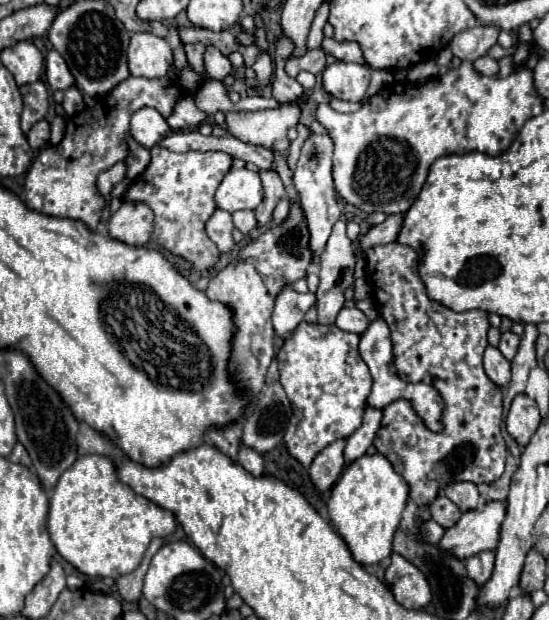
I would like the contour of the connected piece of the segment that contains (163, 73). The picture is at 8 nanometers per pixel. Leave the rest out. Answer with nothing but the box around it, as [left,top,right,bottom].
[127,33,173,79]

